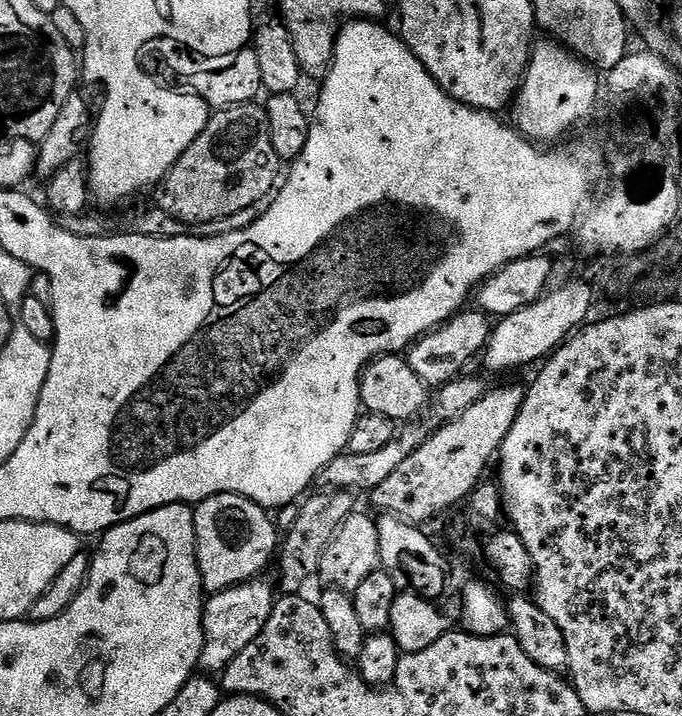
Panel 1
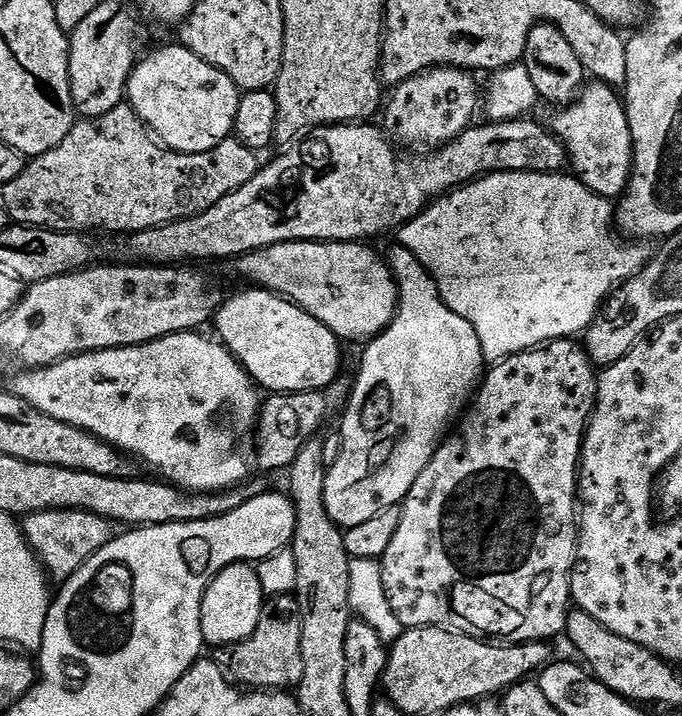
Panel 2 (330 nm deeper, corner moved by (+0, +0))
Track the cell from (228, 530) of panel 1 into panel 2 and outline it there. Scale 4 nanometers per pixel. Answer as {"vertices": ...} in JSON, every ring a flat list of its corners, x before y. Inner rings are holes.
{"vertices":[[251,563,226,566,226,570,213,578,202,598,200,621,205,645,215,650,250,638,250,634,258,630,258,618,262,618,265,603,266,595,259,574]]}

